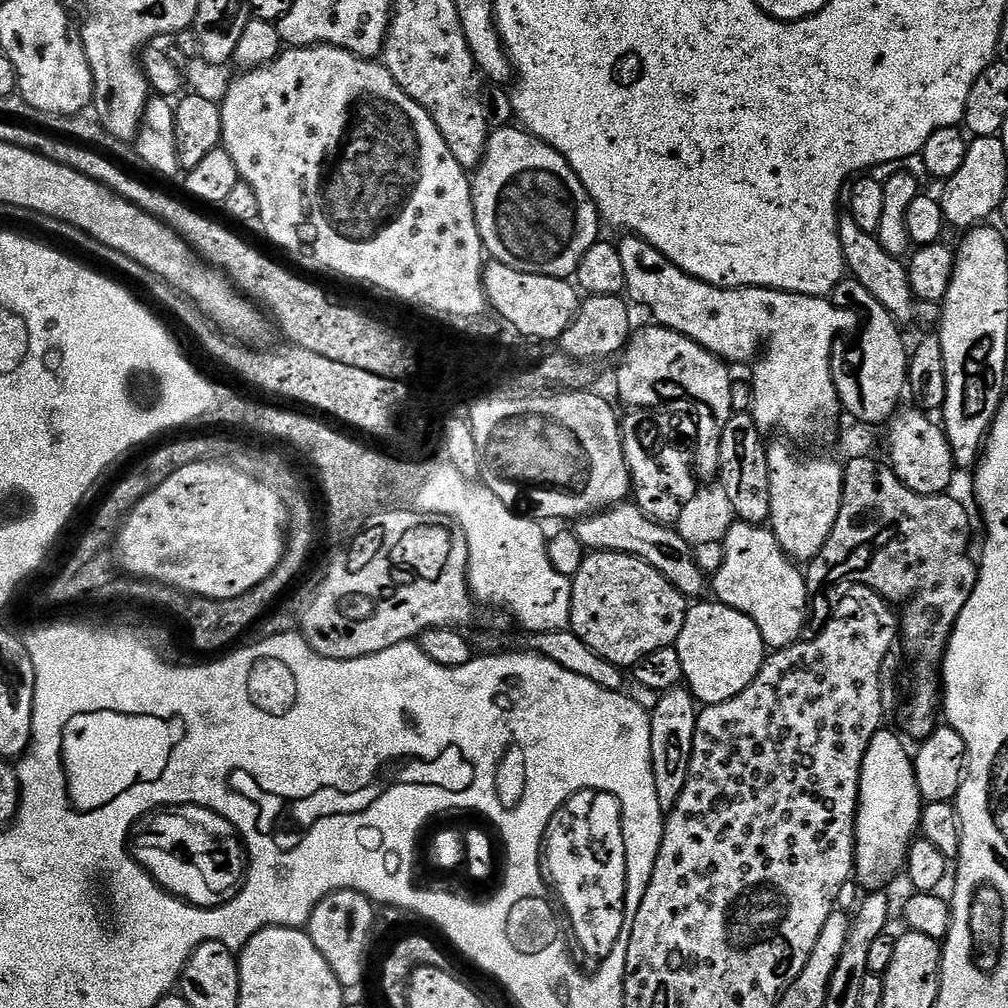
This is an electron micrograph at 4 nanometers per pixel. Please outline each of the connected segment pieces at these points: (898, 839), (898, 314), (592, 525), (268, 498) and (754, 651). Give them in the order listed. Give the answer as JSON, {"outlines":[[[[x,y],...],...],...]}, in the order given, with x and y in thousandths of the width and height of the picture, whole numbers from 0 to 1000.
{"outlines":[[[[869,726],[854,754],[853,788],[849,796],[847,873],[857,883],[876,882],[881,879],[877,877],[883,876],[892,865],[894,868],[901,839],[913,820],[915,795],[909,775],[909,759],[903,746],[897,743],[898,735],[886,726]]],[[[834,213],[831,218],[831,225],[833,227],[837,264],[843,271],[844,277],[854,281],[890,319],[897,319],[897,317],[907,313],[907,295],[898,259],[880,251],[872,242],[869,234],[855,228],[855,224],[851,224],[851,220],[847,220],[845,214]]],[[[630,498],[610,500],[597,508],[574,513],[569,527],[573,538],[583,548],[616,548],[637,554],[637,558],[649,562],[649,565],[653,565],[653,569],[665,576],[678,591],[690,593],[700,583],[700,570],[690,558],[688,542],[675,533],[670,523],[660,522],[640,512]]],[[[196,458],[192,462],[181,462],[165,478],[161,478],[145,494],[141,494],[126,509],[123,521],[119,524],[119,531],[115,533],[113,541],[114,551],[117,553],[117,560],[124,563],[126,570],[140,575],[154,575],[156,579],[164,579],[167,583],[174,583],[188,591],[200,591],[203,595],[223,595],[224,593],[236,593],[236,589],[244,589],[256,577],[263,575],[267,569],[274,564],[276,558],[282,553],[284,543],[284,521],[286,510],[284,507],[284,496],[275,485],[269,480],[263,480],[248,472],[244,468],[237,468],[227,460],[213,460],[212,458]]],[[[713,597],[688,598],[681,609],[677,629],[670,637],[673,653],[677,653],[679,679],[695,699],[715,698],[740,685],[756,665],[760,644],[752,621],[732,605]]]]}

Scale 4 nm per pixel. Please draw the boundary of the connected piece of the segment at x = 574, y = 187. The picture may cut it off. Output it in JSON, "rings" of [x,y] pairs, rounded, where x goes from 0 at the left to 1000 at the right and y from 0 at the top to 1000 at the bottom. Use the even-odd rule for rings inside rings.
{"rings":[[[519,126],[496,127],[484,136],[484,144],[476,166],[467,176],[468,199],[472,223],[480,241],[481,251],[510,268],[539,274],[570,275],[574,261],[592,239],[596,237],[597,219],[591,201],[577,185],[573,173],[546,144],[533,139]]]}

